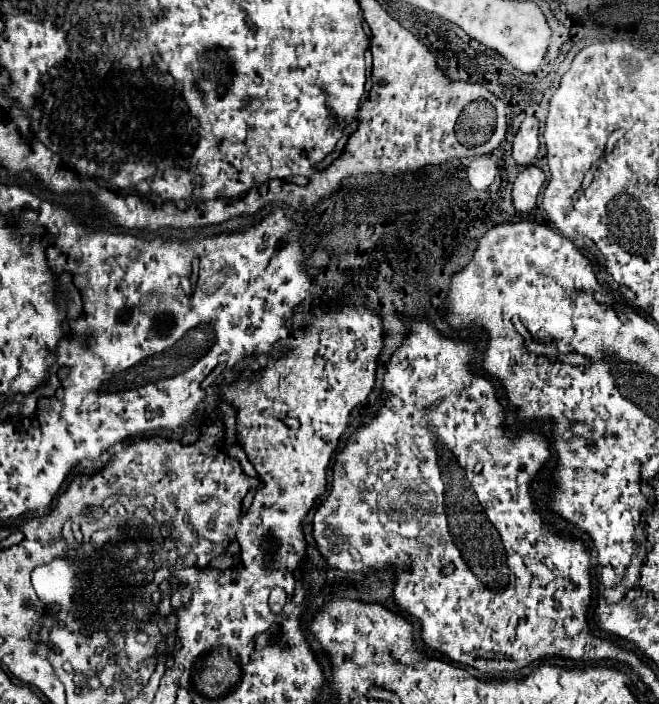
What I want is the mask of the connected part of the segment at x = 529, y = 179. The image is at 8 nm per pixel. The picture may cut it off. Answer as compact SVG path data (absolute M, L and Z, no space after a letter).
M533 165L525 167L517 175L517 179L513 183L513 191L511 191L513 207L519 213L531 213L543 183L545 183L545 175L543 175L543 171L539 167L533 167Z

